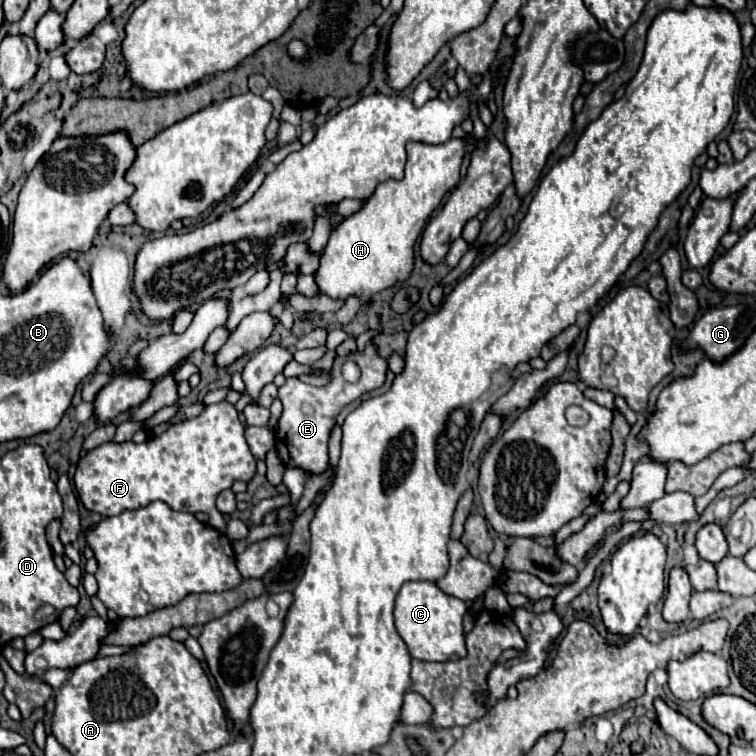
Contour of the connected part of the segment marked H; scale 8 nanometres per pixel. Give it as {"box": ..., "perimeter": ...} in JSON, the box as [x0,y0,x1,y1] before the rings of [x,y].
{"box":[317,136,475,300],"perimeter":[[[471,136],[467,140],[451,138],[441,146],[409,142],[403,180],[381,182],[365,206],[345,218],[329,236],[317,270],[319,292],[339,300],[357,294],[365,300],[395,282],[407,280],[413,268],[413,244],[443,196],[459,184],[463,154],[471,152],[473,146],[475,140]]]}

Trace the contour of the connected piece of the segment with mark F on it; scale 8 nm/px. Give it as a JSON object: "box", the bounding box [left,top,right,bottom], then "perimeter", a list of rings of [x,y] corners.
{"box":[75,400,257,530],"perimeter":[[[227,400],[205,406],[205,410],[181,424],[169,426],[161,436],[143,444],[101,444],[79,460],[75,472],[75,488],[85,508],[103,516],[117,516],[123,510],[145,508],[161,500],[179,512],[205,512],[215,530],[225,530],[215,500],[221,490],[231,488],[235,480],[249,482],[257,472],[257,460],[249,452],[245,426],[237,418],[237,410]]]}

